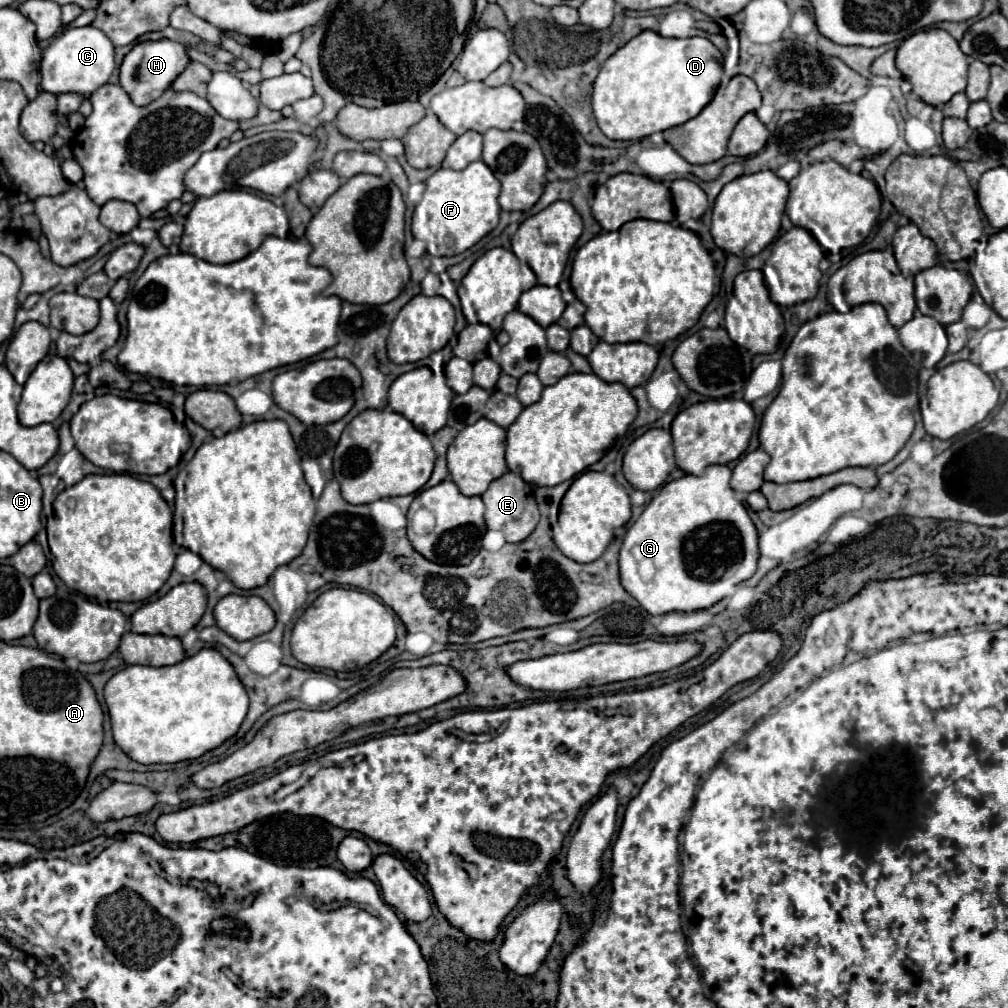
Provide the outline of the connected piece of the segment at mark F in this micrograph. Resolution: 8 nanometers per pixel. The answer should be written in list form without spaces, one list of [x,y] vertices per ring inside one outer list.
[[[474,161],[460,171],[442,167],[426,181],[424,197],[412,215],[412,233],[426,243],[426,251],[434,257],[458,255],[496,229],[500,221],[498,195],[500,181],[484,161]]]

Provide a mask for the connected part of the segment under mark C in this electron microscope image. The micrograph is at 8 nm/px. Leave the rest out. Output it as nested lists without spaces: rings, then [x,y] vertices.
[[[94,25],[86,27],[66,27],[60,35],[56,35],[48,49],[42,55],[42,83],[40,91],[48,93],[82,93],[90,97],[98,87],[108,83],[114,71],[114,45],[108,35]]]

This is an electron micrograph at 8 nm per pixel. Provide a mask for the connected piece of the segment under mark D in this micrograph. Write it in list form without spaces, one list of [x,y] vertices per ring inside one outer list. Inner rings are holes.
[[[642,31],[620,47],[600,69],[592,109],[602,133],[610,139],[640,141],[696,117],[714,97],[722,79],[722,53],[706,37],[666,39]]]

